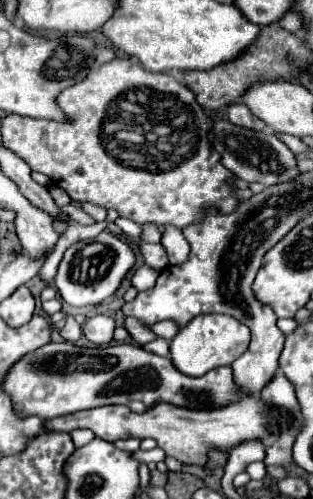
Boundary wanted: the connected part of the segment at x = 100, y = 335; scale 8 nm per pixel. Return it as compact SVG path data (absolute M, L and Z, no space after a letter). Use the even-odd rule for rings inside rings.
M95 316L89 318L83 326L83 336L101 346L101 344L109 344L113 340L113 330L115 330L115 322L109 316Z

